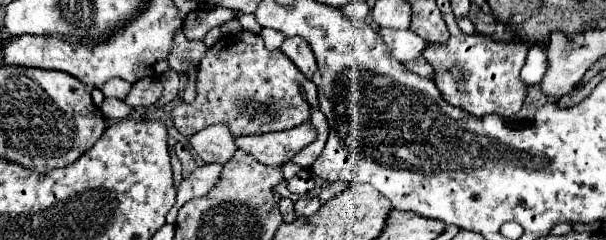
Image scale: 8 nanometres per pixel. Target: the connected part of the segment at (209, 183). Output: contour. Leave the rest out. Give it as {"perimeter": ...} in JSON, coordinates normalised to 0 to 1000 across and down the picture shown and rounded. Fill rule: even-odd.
{"perimeter":[[[335,683],[312,742],[302,742],[299,767],[292,775],[292,833],[289,833],[285,867],[276,883],[276,925],[279,933],[289,933],[292,875],[305,842],[342,808],[351,783],[351,767],[361,750],[361,717],[365,717],[365,692],[361,683]]]}

